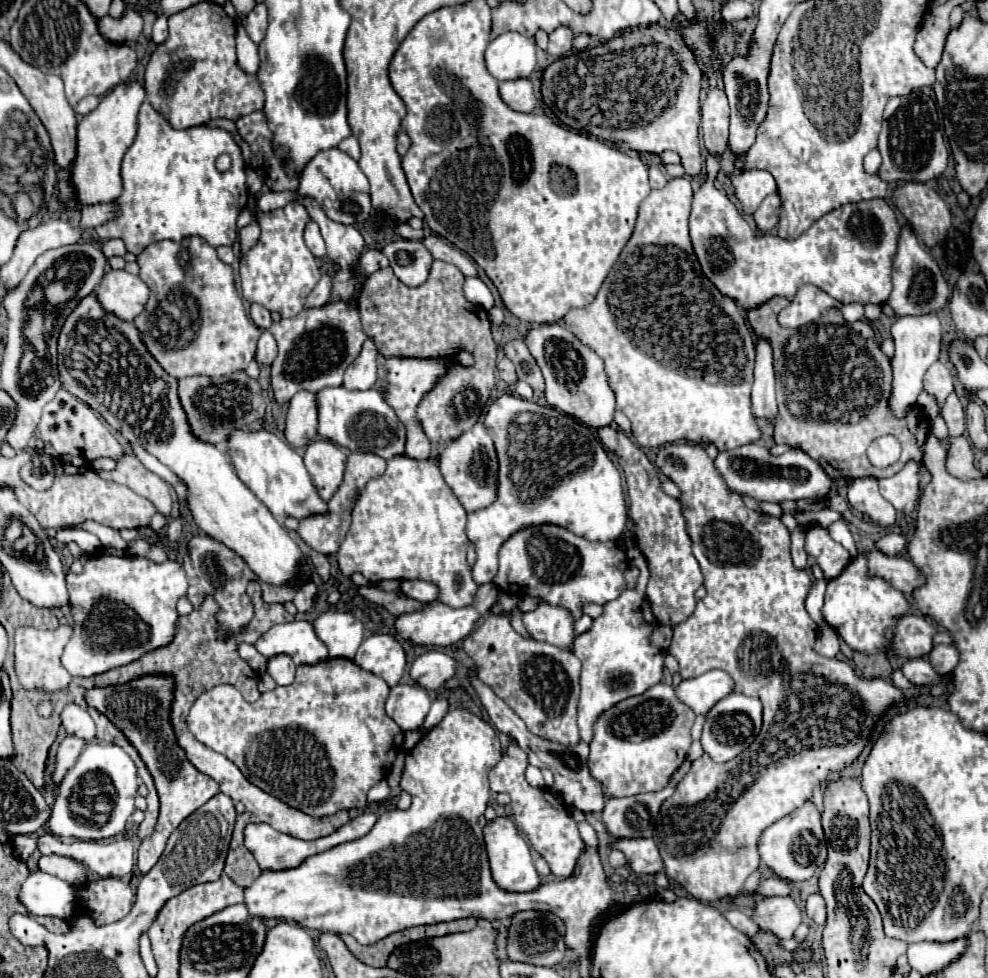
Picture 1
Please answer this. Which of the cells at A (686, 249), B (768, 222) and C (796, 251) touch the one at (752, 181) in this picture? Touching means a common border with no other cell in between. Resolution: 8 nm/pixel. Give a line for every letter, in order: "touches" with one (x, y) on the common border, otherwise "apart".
A: apart
B: touches (762, 201)
C: touches (739, 209)

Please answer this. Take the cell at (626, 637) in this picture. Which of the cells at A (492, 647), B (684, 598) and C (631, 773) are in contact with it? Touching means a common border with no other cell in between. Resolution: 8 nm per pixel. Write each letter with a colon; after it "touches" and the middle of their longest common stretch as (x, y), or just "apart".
A: touches (577, 715)
B: touches (647, 583)
C: touches (617, 703)

